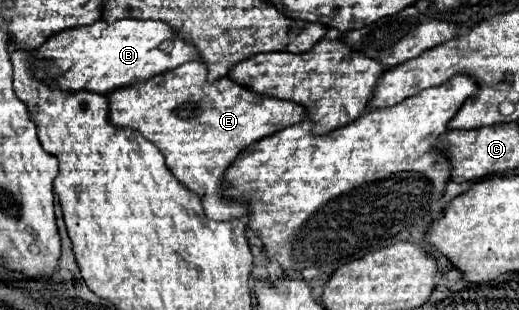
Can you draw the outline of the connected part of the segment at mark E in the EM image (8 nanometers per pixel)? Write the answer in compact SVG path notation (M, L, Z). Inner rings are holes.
M197 60L181 64L179 68L173 68L169 72L157 74L145 82L137 82L131 86L123 86L121 90L113 90L111 94L107 94L107 102L109 102L109 122L117 128L133 128L141 136L145 136L145 140L153 142L159 148L159 152L165 156L171 174L187 190L199 196L203 212L211 220L243 218L247 214L245 204L231 202L231 200L227 202L227 198L223 198L223 172L233 162L233 158L237 158L239 152L243 152L247 146L261 140L263 136L271 136L305 118L305 110L299 104L255 94L249 88L239 86L227 76L209 82L205 64Z

